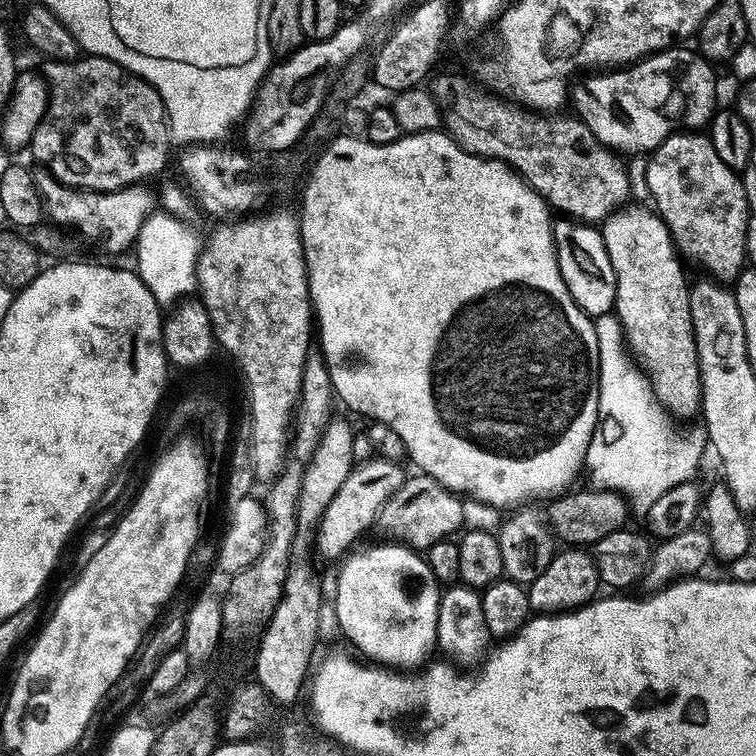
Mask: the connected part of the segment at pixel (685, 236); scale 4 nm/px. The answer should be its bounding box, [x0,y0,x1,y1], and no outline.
[648,130,750,278]

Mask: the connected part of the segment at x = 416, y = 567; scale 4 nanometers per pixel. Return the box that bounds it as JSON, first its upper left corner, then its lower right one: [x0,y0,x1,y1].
[334,542,442,668]

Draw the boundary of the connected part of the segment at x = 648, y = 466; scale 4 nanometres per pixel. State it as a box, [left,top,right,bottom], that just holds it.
[584,314,700,514]

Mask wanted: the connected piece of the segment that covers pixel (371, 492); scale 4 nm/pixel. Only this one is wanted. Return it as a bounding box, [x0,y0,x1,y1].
[314,458,406,558]

